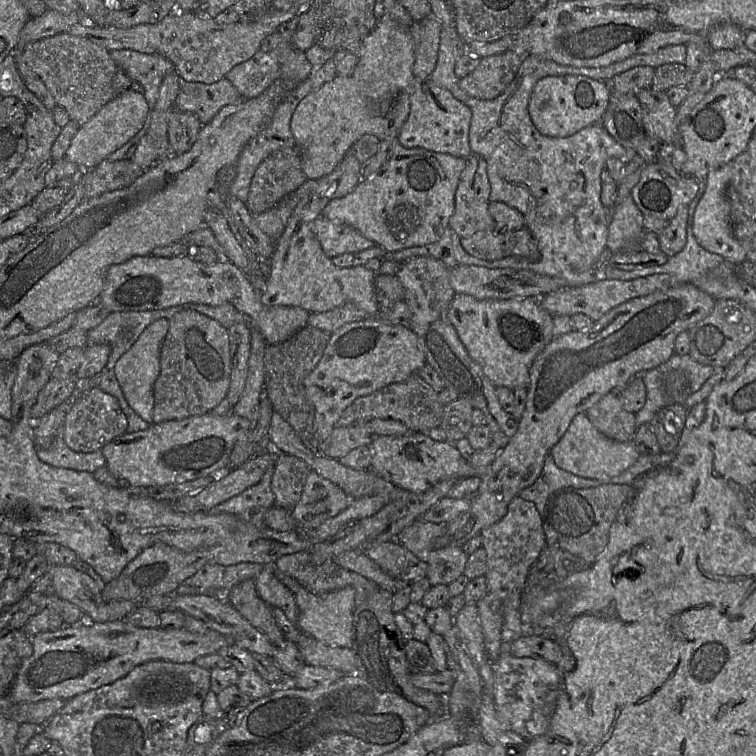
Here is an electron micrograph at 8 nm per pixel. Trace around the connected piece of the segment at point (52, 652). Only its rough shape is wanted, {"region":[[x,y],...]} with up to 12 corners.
{"region":[[86,620],[31,637],[6,695],[78,694],[145,662],[192,663],[232,639],[210,628]]}

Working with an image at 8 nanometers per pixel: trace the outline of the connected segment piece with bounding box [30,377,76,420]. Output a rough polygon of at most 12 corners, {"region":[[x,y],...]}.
{"region":[[50,377],[31,408],[43,417],[69,399],[75,381]]}

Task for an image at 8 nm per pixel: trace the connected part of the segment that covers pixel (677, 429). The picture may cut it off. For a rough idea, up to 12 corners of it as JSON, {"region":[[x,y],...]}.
{"region":[[663,407],[649,422],[660,453],[670,453],[688,409]]}

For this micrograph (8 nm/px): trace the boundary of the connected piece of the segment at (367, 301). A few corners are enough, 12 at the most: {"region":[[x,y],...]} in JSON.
{"region":[[349,150],[299,201],[269,260],[264,306],[379,311],[376,272],[336,267],[310,228],[361,181]]}

